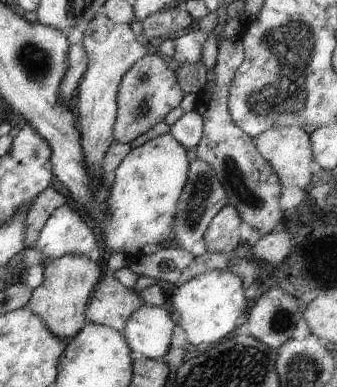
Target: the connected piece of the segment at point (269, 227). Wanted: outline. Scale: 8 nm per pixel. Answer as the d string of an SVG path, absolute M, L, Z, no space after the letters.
M240 36L218 42L218 60L212 68L214 70L212 86L196 94L194 110L202 116L204 124L202 124L202 136L194 150L198 160L204 160L208 166L212 166L216 178L220 178L226 190L228 204L238 210L242 222L256 228L260 236L266 236L278 228L284 228L284 216L282 216L284 210L280 208L282 184L276 172L270 168L270 164L258 154L254 138L244 134L234 124L228 112L228 92L232 88L236 70L240 68L242 62L244 62L244 48Z

